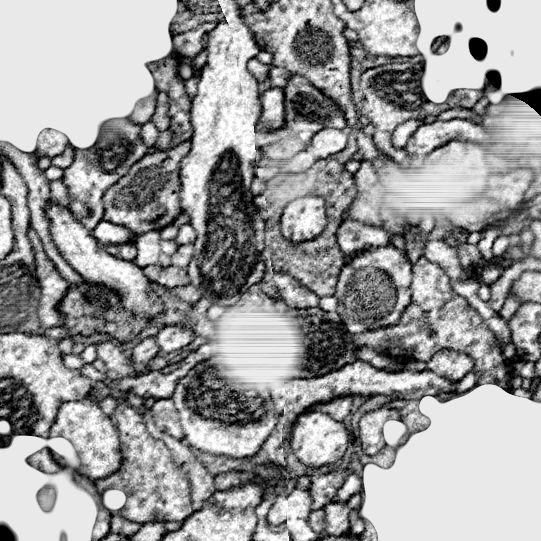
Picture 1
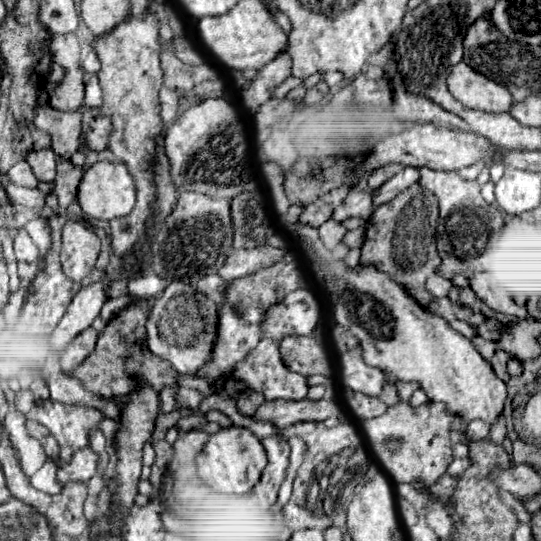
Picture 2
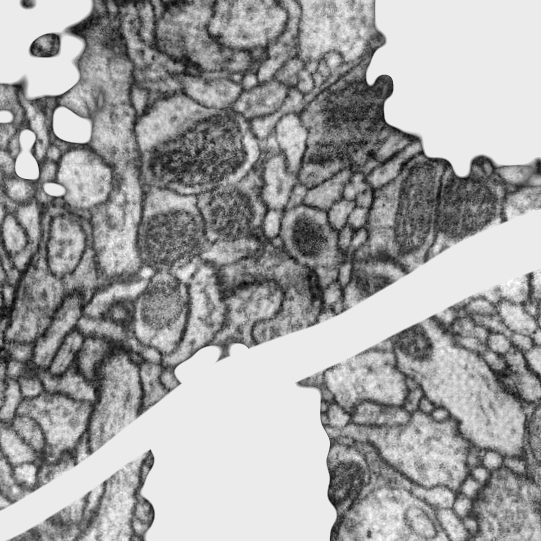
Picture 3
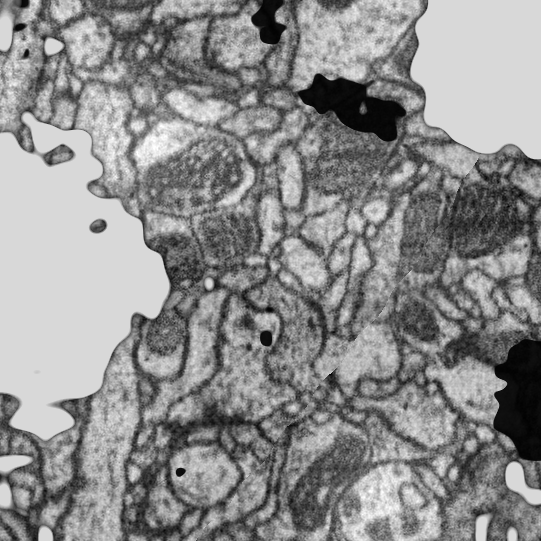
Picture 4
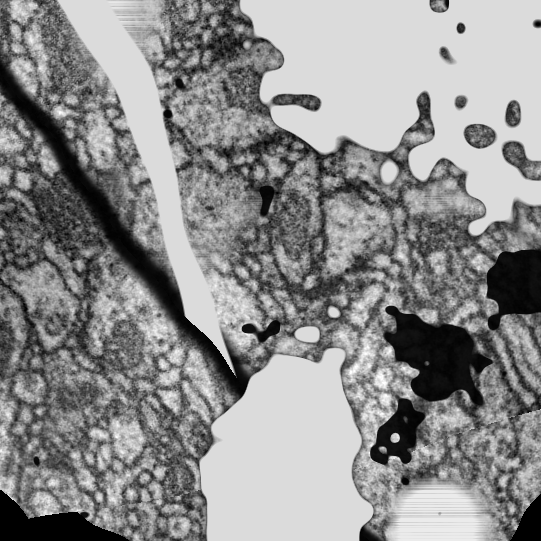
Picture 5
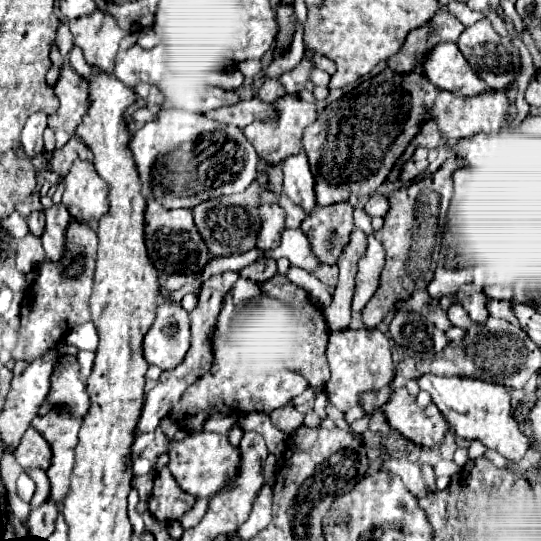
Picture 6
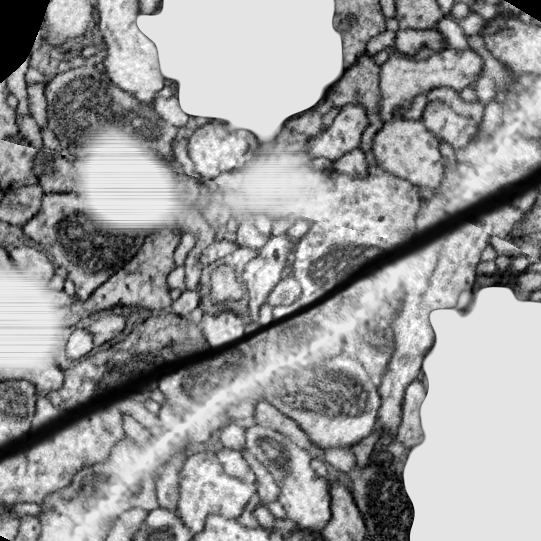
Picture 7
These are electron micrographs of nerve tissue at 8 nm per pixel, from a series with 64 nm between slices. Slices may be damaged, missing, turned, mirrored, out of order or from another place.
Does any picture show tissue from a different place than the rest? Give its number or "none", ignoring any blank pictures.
5

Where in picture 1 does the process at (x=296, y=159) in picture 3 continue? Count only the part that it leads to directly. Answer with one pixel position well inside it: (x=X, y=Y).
(x=140, y=355)

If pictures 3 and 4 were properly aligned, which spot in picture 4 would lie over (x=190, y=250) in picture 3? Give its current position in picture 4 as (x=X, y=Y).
(x=192, y=276)

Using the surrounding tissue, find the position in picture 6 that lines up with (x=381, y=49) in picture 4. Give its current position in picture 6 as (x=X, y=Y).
(x=387, y=40)

